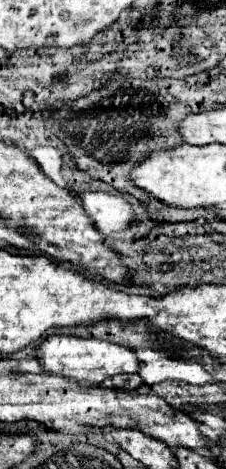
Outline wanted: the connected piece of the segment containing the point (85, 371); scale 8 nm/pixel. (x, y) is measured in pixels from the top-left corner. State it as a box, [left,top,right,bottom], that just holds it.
[36,335,140,385]

